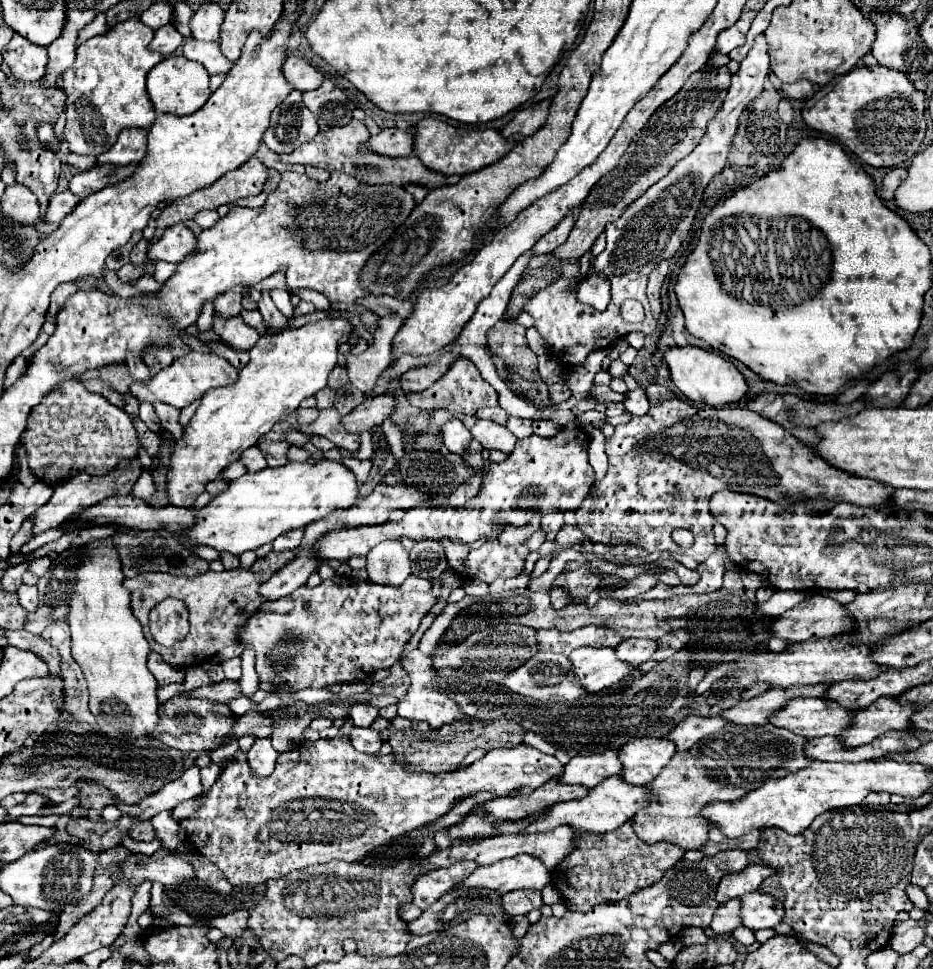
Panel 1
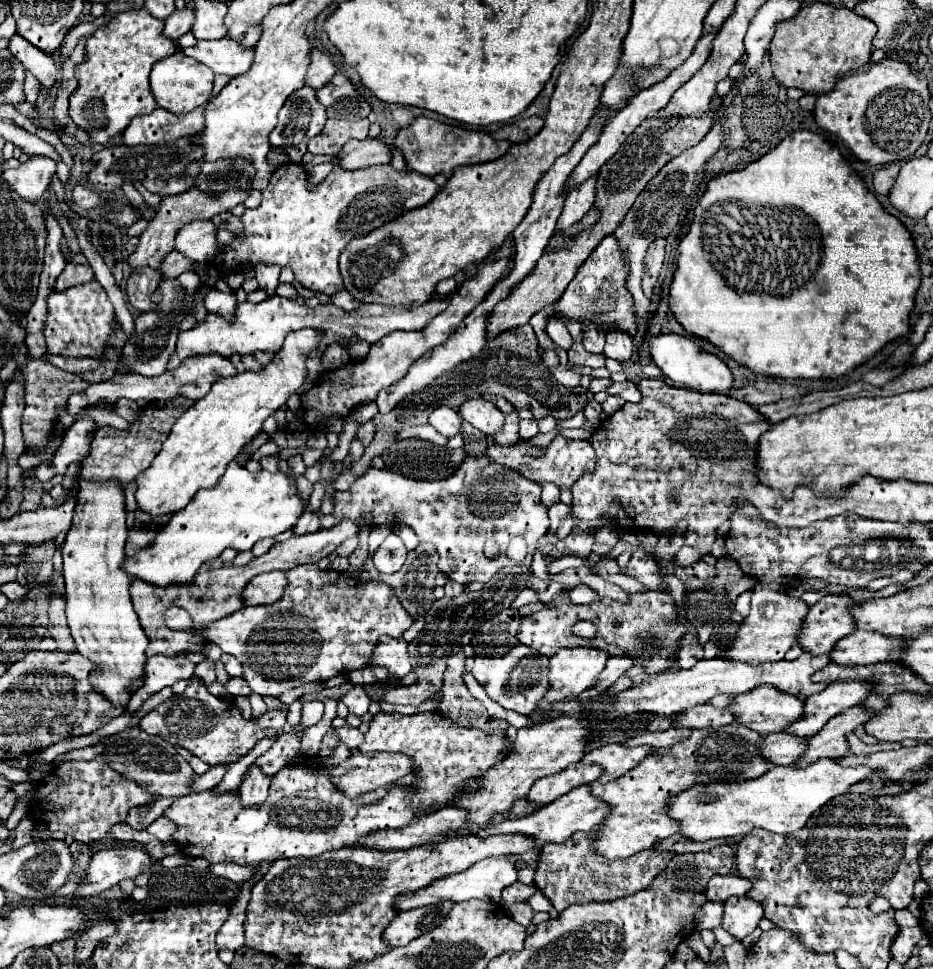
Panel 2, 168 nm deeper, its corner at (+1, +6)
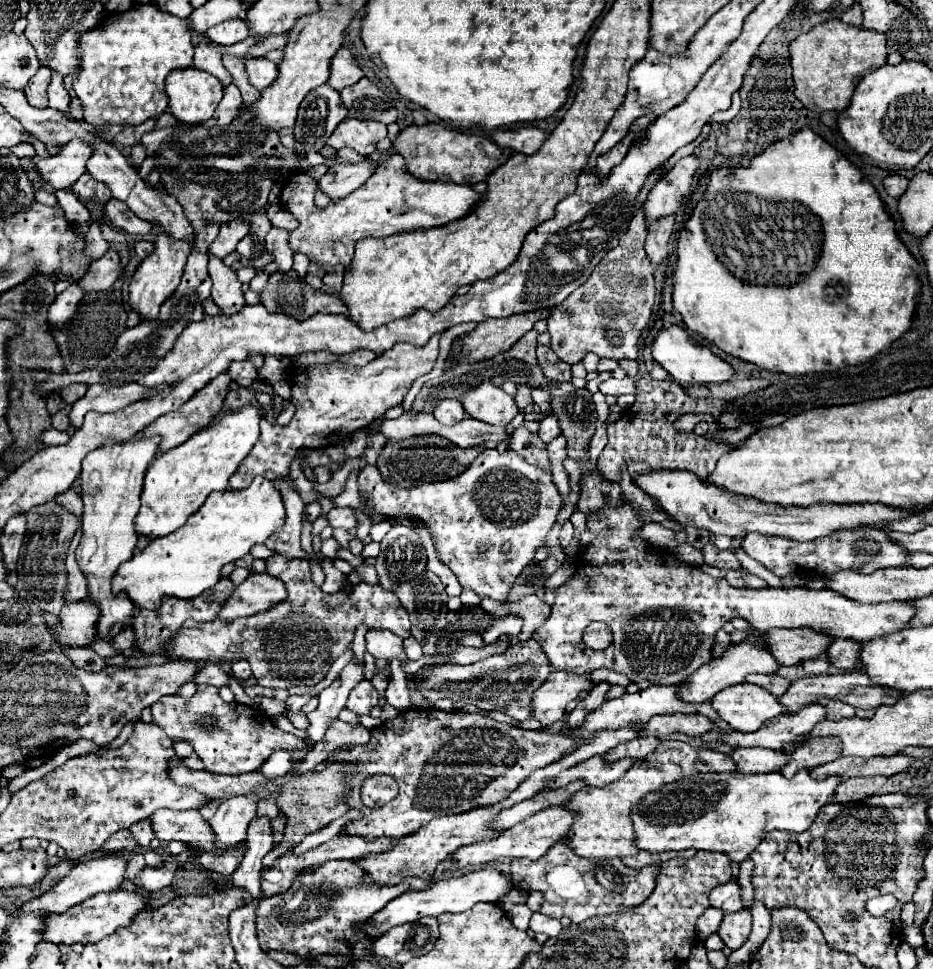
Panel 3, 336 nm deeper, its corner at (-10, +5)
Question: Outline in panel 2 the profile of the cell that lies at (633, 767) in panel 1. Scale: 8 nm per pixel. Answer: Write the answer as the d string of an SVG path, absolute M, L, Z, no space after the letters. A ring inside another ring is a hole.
M606 744L602 748L590 750L584 754L584 764L600 764L604 772L600 774L598 782L606 784L610 780L616 780L624 776L636 762L640 762L644 756L652 752L650 746L638 746L638 748L626 748L622 744Z

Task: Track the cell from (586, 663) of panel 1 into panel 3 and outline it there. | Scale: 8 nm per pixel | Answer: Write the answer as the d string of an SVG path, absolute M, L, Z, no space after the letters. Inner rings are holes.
M551 671L547 681L533 695L533 717L543 725L563 719L567 703L573 703L581 691L591 691L595 683L589 675L575 675L571 671Z

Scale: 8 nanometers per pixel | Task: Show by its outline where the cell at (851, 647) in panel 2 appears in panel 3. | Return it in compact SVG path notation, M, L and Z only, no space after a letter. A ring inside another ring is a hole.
M837 639L835 643L829 645L827 657L837 669L851 671L855 667L855 663L861 661L859 651L861 651L861 645L855 643L853 639Z

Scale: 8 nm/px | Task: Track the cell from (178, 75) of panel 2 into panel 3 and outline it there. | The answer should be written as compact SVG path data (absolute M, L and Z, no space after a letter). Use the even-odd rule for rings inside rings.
M197 67L171 71L165 81L169 109L183 123L203 123L213 117L223 99L223 83Z

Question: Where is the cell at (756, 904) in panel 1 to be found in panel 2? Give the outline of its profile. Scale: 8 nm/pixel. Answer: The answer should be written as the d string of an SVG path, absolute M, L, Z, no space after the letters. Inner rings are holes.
M728 898L728 902L724 904L722 928L730 936L734 936L734 940L742 942L758 926L762 916L764 910L760 910L760 906L756 906L756 902L752 902L750 898Z

